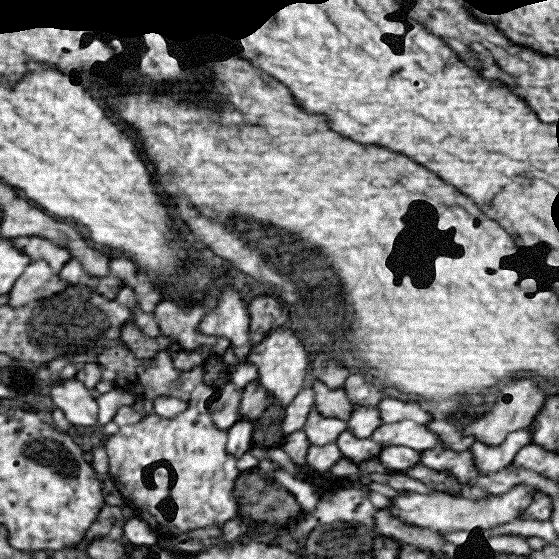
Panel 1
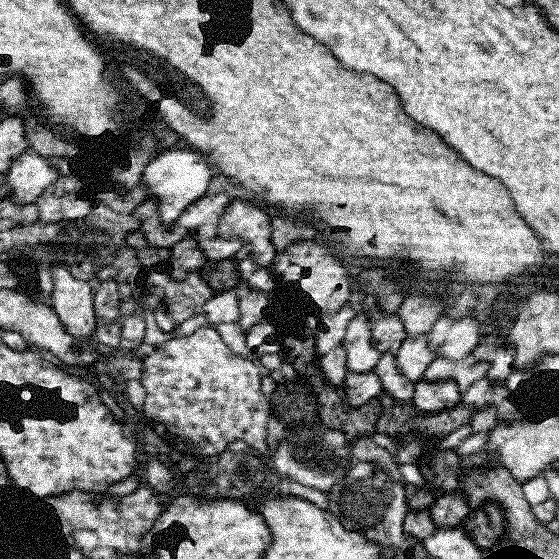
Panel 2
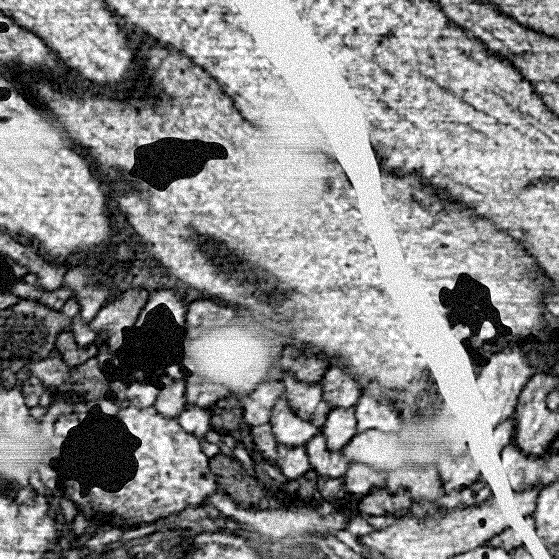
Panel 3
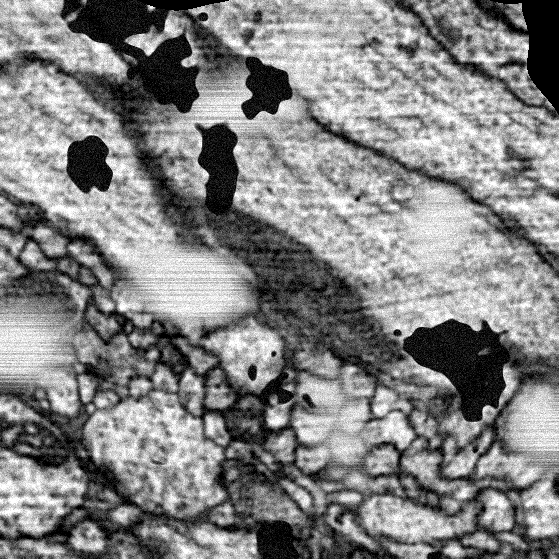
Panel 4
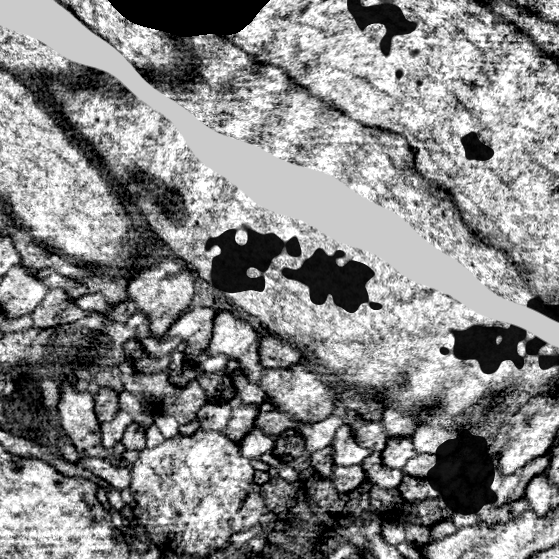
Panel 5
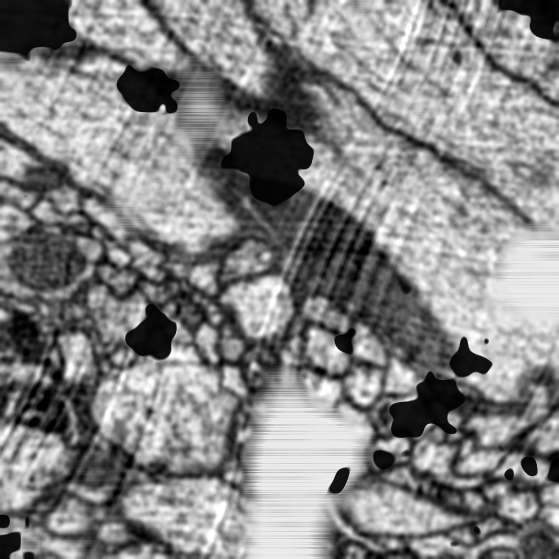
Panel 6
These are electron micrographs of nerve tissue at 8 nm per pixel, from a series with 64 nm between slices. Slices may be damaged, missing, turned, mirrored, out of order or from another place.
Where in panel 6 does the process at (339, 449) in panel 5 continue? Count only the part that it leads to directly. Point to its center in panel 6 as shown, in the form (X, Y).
(322, 394)

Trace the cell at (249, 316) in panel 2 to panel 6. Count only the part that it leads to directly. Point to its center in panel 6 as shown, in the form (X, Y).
(208, 339)

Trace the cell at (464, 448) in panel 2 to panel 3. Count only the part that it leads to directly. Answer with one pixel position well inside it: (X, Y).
(378, 522)

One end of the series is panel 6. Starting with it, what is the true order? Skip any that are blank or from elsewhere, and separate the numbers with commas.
6, 4, 1, 3, 5, 2

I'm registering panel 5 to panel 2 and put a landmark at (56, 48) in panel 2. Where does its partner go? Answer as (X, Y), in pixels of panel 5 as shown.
(41, 165)

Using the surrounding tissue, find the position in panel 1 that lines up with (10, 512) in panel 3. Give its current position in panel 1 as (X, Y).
(65, 485)

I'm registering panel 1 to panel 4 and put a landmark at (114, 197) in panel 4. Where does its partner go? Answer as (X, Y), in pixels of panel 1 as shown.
(144, 217)

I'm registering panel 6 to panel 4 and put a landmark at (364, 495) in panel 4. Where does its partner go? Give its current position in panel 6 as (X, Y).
(372, 485)

